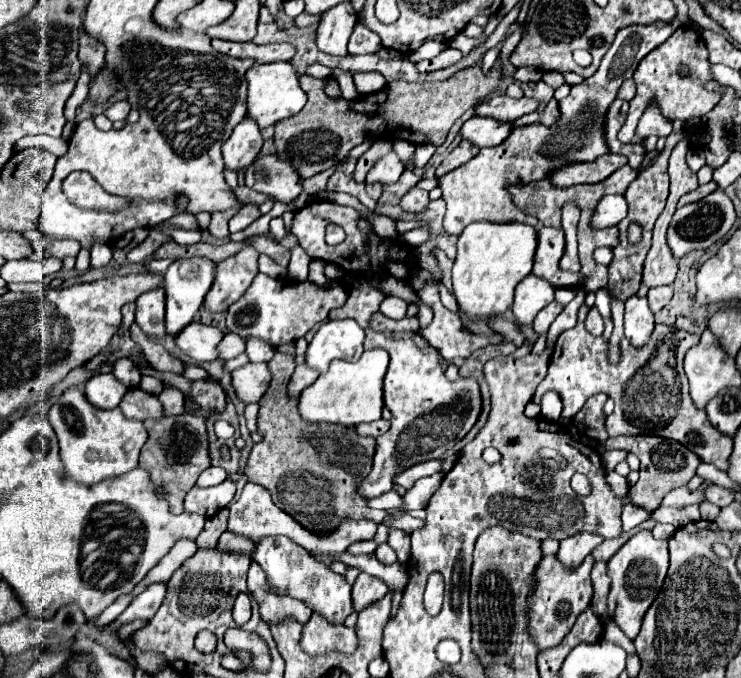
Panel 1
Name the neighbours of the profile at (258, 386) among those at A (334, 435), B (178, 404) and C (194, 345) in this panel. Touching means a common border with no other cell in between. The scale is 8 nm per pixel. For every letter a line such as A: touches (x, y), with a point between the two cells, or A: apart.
A: touches (270, 381)
B: apart
C: apart

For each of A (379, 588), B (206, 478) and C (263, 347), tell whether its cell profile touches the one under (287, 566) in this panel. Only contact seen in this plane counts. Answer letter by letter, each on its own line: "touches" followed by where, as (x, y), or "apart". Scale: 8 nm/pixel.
A: touches (352, 599)
B: apart
C: apart

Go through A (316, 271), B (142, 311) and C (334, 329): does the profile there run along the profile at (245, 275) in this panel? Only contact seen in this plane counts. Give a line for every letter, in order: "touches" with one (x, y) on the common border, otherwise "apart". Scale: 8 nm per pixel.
A: apart
B: apart
C: apart

